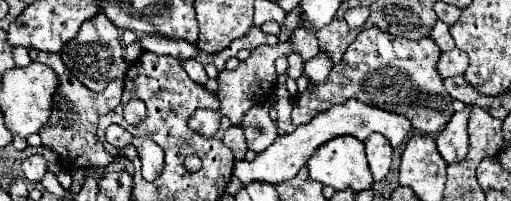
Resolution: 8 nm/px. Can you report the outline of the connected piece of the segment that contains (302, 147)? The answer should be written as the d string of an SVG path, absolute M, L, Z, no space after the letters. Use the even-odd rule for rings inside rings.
M348 99L342 105L334 105L330 107L326 113L320 113L318 117L314 117L310 123L296 127L294 133L290 135L280 135L266 151L258 153L252 161L236 161L234 165L234 177L238 177L242 183L252 183L252 181L266 181L266 183L280 183L280 181L288 181L292 179L302 165L306 165L306 161L312 157L312 153L324 145L326 141L340 137L340 135L352 135L358 141L366 141L368 135L372 133L382 133L392 147L398 147L404 137L408 135L408 131L412 129L408 117L404 115L396 115L396 113L388 113L376 107L370 107L366 103L360 103L356 99Z

